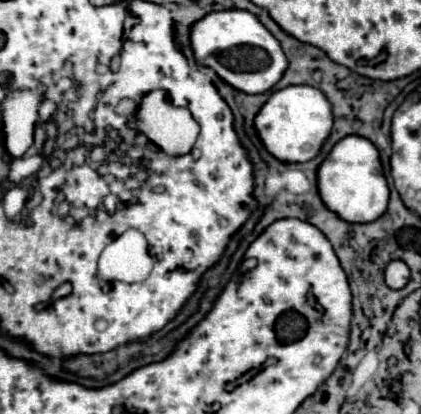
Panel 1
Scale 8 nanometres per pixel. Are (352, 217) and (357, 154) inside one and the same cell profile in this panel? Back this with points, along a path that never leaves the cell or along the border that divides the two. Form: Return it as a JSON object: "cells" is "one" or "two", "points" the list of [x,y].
{"cells":"one","points":[[369,163]]}

